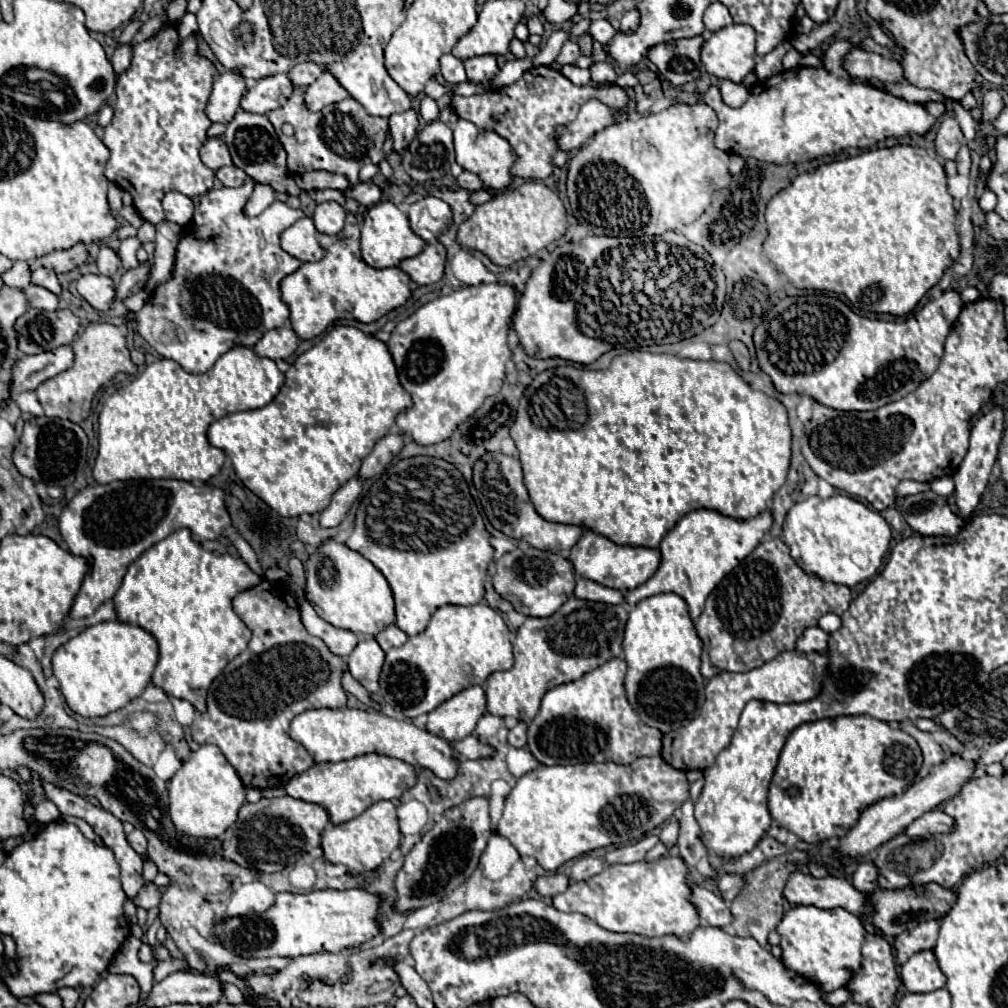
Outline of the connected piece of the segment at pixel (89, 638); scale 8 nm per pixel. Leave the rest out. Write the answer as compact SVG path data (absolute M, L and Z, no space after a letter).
M107 621L87 627L81 635L69 639L53 655L53 675L59 681L59 691L63 693L67 705L83 717L101 717L125 707L131 699L139 697L143 689L151 683L151 673L157 665L159 649L155 637L139 625L129 625L121 621Z

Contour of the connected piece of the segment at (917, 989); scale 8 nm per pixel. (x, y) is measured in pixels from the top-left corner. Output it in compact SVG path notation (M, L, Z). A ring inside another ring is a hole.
M929 949L915 953L901 967L901 979L911 993L929 993L945 987L945 981L947 981L945 973L937 963L935 953Z

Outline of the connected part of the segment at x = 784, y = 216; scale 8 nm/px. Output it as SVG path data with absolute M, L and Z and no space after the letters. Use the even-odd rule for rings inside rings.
M895 145L895 147L885 147L885 149L875 149L875 151L865 151L855 157L843 159L843 161L833 161L833 163L823 163L811 173L797 175L795 181L779 191L769 203L765 211L767 219L767 239L763 243L763 253L769 257L771 263L789 279L799 289L819 289L819 291L835 291L835 293L845 293L845 297L861 311L871 311L871 313L891 313L891 315L907 315L909 311L915 309L919 299L943 277L945 269L953 263L955 257L959 257L959 235L955 231L955 207L953 207L953 197L947 193L947 181L945 181L945 171L943 165L931 157L925 149L921 147L911 147L911 145Z

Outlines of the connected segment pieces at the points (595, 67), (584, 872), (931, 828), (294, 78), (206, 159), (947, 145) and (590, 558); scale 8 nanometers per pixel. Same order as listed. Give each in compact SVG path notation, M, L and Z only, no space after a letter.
M607 61L593 63L593 65L589 67L589 71L591 71L593 83L597 83L597 85L611 85L611 83L617 81L617 71L615 71L613 65L607 63Z
M583 855L579 857L571 871L569 871L569 879L571 881L585 881L597 873L601 873L601 869L605 867L605 861L601 857L593 857L593 855Z
M927 811L917 821L913 821L903 833L909 837L925 837L925 835L939 835L939 833L951 833L955 829L953 817L949 817L945 811Z
M299 63L297 67L293 67L289 71L289 79L295 87L307 87L311 85L321 73L325 71L325 67L317 65L317 63Z
M209 137L201 147L201 161L213 171L217 171L225 165L231 165L231 157L225 147L225 141L219 137Z
M945 101L947 105L947 113L945 113L945 119L941 121L941 127L937 131L937 137L935 137L935 147L937 147L937 153L945 159L955 159L957 157L957 151L961 147L961 143L965 141L963 139L963 133L961 133L961 127L955 119L955 113L951 109L951 103L953 101Z
M587 531L579 539L579 543L571 549L571 563L573 563L575 571L585 579L593 579L605 587L613 587L619 591L631 591L631 589L643 585L659 569L661 551L651 549L651 547L617 545L599 533Z

